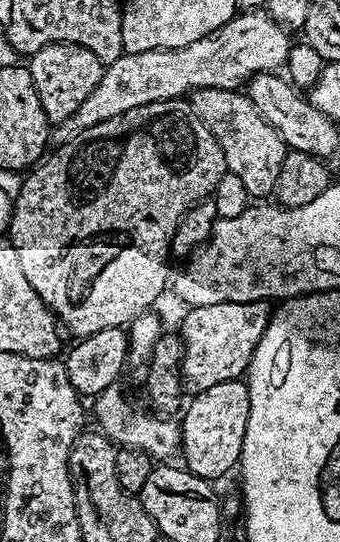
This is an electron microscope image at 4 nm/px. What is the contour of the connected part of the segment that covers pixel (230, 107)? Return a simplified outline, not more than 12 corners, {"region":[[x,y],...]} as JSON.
{"region":[[198,88],[190,107],[249,197],[269,195],[286,145],[247,95]]}

